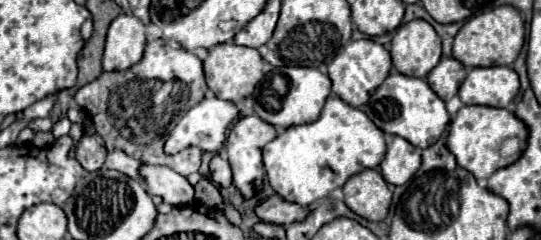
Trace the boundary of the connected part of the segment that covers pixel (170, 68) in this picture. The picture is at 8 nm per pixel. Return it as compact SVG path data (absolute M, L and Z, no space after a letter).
M158 38L146 44L144 58L126 72L102 72L100 78L82 86L74 100L92 122L136 122L126 124L134 136L134 158L146 164L164 164L182 176L198 172L202 152L198 148L182 150L176 156L164 154L164 134L168 122L178 122L208 92L202 60L184 50L172 48L168 40Z

